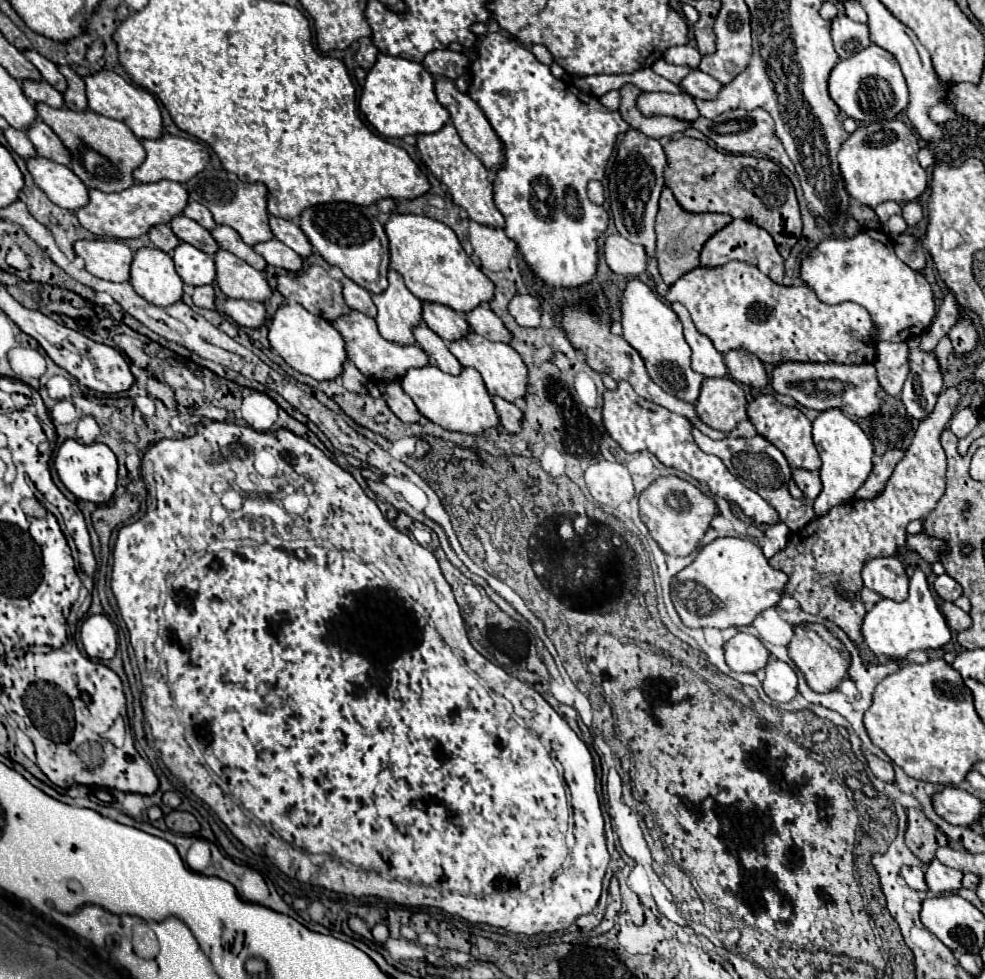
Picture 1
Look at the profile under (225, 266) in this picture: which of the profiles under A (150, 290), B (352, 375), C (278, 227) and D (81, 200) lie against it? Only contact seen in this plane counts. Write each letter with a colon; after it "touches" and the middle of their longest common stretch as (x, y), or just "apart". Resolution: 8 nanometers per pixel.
A: apart
B: apart
C: apart
D: apart

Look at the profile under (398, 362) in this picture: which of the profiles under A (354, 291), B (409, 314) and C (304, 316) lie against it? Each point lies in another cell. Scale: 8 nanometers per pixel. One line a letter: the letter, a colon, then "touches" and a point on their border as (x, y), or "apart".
A: touches (363, 313)
B: touches (388, 339)
C: touches (341, 337)

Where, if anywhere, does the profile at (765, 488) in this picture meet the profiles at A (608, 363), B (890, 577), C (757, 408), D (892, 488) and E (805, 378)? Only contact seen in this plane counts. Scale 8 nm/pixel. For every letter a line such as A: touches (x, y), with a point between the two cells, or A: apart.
A: touches (707, 435)
B: apart
C: touches (777, 449)
D: touches (803, 527)
E: apart

